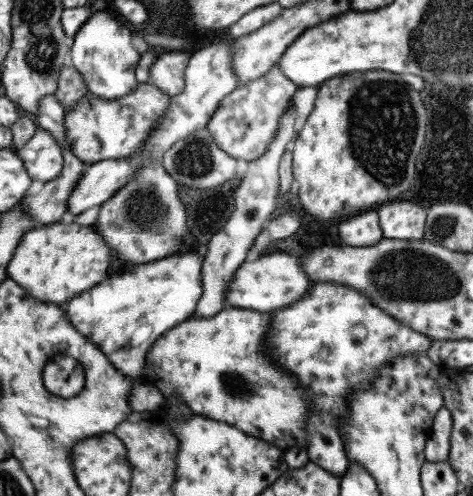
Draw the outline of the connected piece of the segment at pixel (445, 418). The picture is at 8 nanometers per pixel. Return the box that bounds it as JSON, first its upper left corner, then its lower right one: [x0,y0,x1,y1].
[424,406,451,463]

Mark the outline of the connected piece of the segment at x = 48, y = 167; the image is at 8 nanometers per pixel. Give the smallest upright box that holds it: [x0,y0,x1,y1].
[16,128,64,183]

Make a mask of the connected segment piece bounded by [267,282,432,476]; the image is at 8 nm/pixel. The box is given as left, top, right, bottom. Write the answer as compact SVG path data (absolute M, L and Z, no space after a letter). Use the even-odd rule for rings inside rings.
M335 282L315 284L313 292L299 300L299 304L277 312L271 340L267 340L273 350L267 346L267 351L289 372L297 374L311 396L315 396L315 408L309 422L309 446L304 447L308 461L341 476L349 461L336 428L347 414L347 396L369 386L377 378L377 368L381 368L381 364L397 356L424 354L431 340L381 311L364 293ZM321 412L333 416L334 430L331 429L331 418L321 418Z

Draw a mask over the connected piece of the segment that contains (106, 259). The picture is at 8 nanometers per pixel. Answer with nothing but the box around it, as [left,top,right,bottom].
[8,222,113,304]

